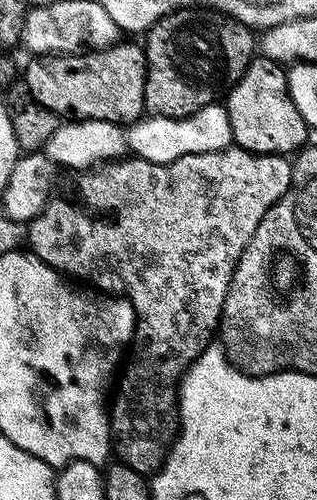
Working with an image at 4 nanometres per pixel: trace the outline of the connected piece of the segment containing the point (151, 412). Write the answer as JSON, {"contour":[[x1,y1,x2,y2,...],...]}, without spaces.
{"contour":[[234,145,225,147,220,151,185,155,169,164,154,164,153,161,136,157,113,159,82,172,78,176,79,188,75,191,75,200,70,203,67,199,52,198,43,206,43,212,36,219,32,219,26,228,25,243,30,254,35,255,41,261,45,261,45,265,49,265,54,271,60,272,72,280,84,279,85,282,100,287,103,290,100,292,111,297,122,297,129,300,133,305,135,310,135,337,129,347,131,364,127,368,125,368,126,366,122,368,122,371,124,370,123,376,121,376,122,371,118,376,117,387,119,383,119,392,116,395,114,392,113,402,109,407,109,418,111,420,111,442,114,458,120,463,129,465,129,469,137,469,139,475,144,477,154,475,163,466,163,462,167,460,171,446,175,443,175,437,179,434,179,393,177,388,187,368,197,361,197,357,201,357,201,353,206,347,212,346,219,319,223,315,223,306,225,305,225,297,229,293,229,281,233,277,233,269,237,265,245,245,249,245,249,237,253,237,257,225,261,225,261,217,265,217,265,213,269,213,271,206,290,189,291,165,292,160,290,158,281,155,258,155]]}

